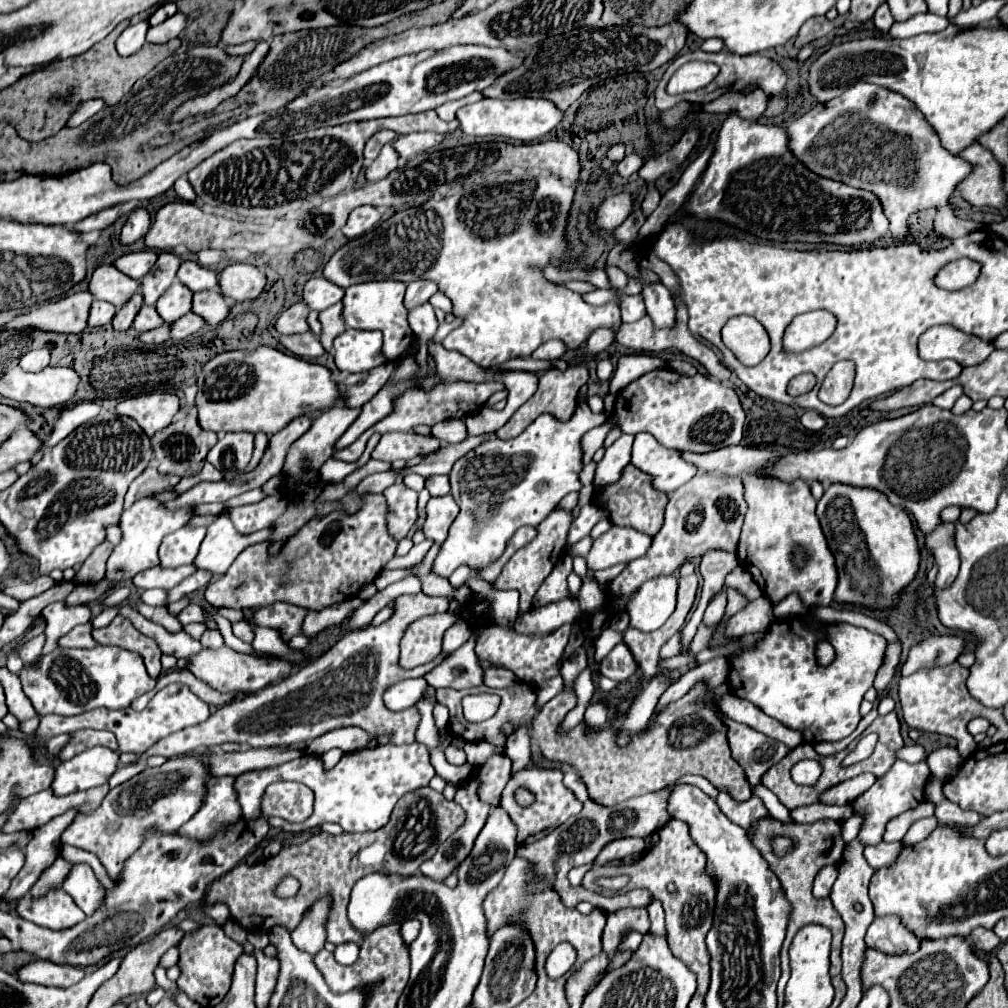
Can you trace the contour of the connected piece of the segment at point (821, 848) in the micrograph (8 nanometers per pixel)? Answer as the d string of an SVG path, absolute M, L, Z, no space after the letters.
M818 821L814 825L794 823L794 825L788 825L788 829L790 829L790 833L780 833L780 837L792 837L792 851L788 851L786 857L776 857L772 853L770 837L774 837L774 835L778 837L778 833L770 831L770 823L766 823L762 833L756 831L756 835L752 835L752 839L756 841L756 847L760 849L764 859L768 859L770 869L778 875L784 893L792 903L792 915L790 915L786 939L784 939L784 945L782 945L782 977L780 977L780 981L788 979L788 945L790 945L790 937L806 923L820 923L820 925L828 927L834 935L834 947L832 947L832 953L830 953L830 977L832 977L834 989L836 989L836 995L834 995L832 1003L836 1003L836 1007L838 1007L844 993L846 993L846 985L842 983L842 977L840 977L840 967L842 967L842 963L840 963L840 943L842 943L842 935L844 935L844 923L842 923L838 911L832 907L832 901L829 898L817 899L812 895L812 886L820 867L838 865L842 861L842 851L844 851L846 844L840 837L840 823L836 823L836 821Z

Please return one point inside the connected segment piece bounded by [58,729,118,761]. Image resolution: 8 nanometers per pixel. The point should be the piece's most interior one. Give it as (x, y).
(85, 738)

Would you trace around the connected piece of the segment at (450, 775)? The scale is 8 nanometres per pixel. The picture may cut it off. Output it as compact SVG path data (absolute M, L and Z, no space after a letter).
M445 730L444 733L440 733L440 746L429 750L430 762L437 775L440 775L447 784L457 786L468 779L468 775L472 773L472 767L468 763L460 765L460 767L448 763L445 758L444 749L449 744L449 739Z

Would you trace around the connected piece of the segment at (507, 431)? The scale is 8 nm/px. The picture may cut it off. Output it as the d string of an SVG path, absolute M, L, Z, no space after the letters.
M580 363L576 365L570 365L564 373L562 371L546 371L544 375L540 377L540 385L538 385L538 391L522 405L516 409L516 413L508 419L508 423L496 431L496 435L500 439L512 439L516 435L520 435L540 413L552 413L554 417L558 419L568 419L572 413L574 413L574 407L577 406L578 402L578 389L588 381L588 369Z

